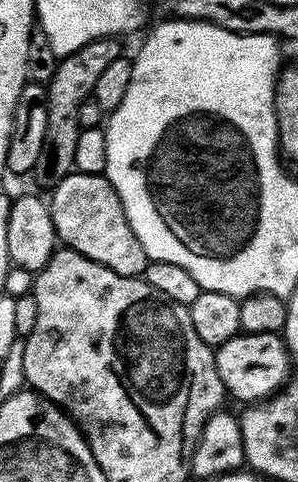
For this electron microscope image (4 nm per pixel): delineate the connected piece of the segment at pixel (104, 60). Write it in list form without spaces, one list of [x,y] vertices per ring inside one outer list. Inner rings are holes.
[[[103,38],[94,40],[78,52],[59,59],[54,76],[46,84],[46,140],[42,140],[42,156],[38,156],[38,164],[34,171],[34,179],[40,186],[54,188],[63,178],[76,170],[74,151],[78,145],[81,124],[78,120],[78,108],[92,98],[94,84],[102,77],[102,71],[114,64],[122,56],[120,38]]]

